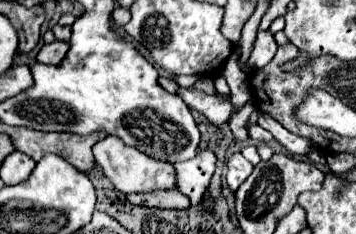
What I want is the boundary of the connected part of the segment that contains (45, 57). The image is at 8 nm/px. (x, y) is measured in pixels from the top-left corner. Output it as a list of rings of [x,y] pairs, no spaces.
[[[55,40],[55,42],[51,42],[51,44],[45,44],[45,46],[39,50],[37,62],[41,62],[41,64],[59,64],[59,62],[65,58],[67,50],[69,50],[69,42],[59,42],[59,40]]]

